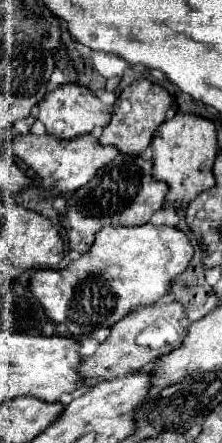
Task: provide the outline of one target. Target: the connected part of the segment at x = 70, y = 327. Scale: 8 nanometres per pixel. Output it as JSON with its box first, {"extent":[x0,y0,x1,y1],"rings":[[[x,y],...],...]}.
{"extent":[29,225,193,337],"rings":[[[139,225],[139,227],[105,227],[101,233],[95,235],[95,241],[91,249],[81,255],[77,261],[71,261],[65,269],[53,271],[35,271],[29,281],[29,289],[35,295],[35,299],[43,305],[49,321],[57,325],[65,325],[65,329],[77,337],[77,335],[89,335],[97,327],[111,327],[119,319],[123,319],[129,311],[141,307],[141,305],[153,305],[163,295],[167,295],[167,289],[175,277],[179,277],[185,267],[189,265],[193,257],[193,247],[189,243],[189,237],[175,229],[165,225]]]}

